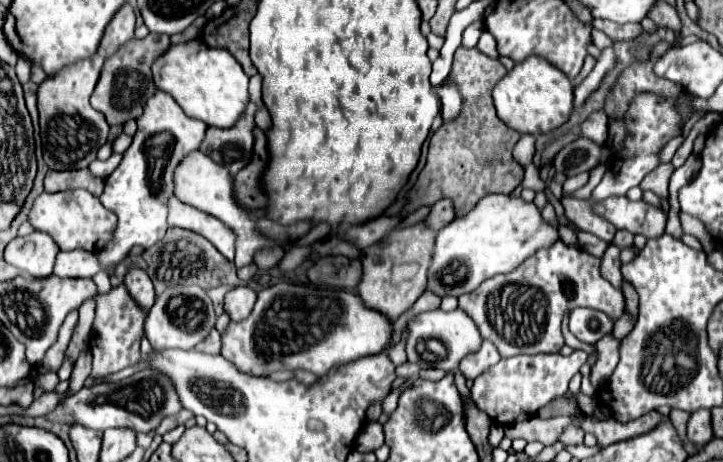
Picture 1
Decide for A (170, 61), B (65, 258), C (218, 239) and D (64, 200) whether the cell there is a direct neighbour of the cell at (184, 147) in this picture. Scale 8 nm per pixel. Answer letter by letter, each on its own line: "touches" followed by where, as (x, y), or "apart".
A: touches (182, 108)
B: touches (97, 262)
C: touches (167, 211)
D: touches (115, 225)

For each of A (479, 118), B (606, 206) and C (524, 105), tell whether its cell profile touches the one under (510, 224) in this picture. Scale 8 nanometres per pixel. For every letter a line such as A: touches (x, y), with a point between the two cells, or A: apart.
A: touches (480, 200)
B: apart
C: apart

